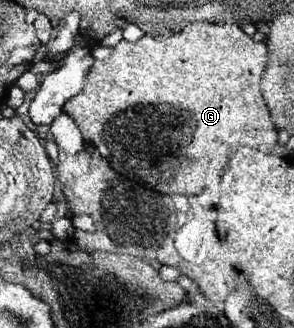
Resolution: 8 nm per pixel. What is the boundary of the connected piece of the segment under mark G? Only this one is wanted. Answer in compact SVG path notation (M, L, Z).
M190 23L188 27L184 27L180 33L174 35L166 35L166 37L154 37L154 35L144 35L140 41L136 43L128 43L128 41L120 41L112 53L108 55L108 59L104 61L96 61L94 69L90 69L90 77L86 81L84 91L78 97L72 97L66 103L66 113L70 113L70 117L76 121L78 129L82 131L82 137L90 143L94 143L94 147L100 151L100 155L110 163L110 167L118 173L128 177L130 181L144 185L148 189L166 193L166 195L197 195L202 191L204 181L216 181L219 179L226 168L226 160L232 149L236 149L238 145L248 145L254 149L260 149L264 153L272 153L276 143L278 143L278 129L274 127L272 119L270 119L270 111L268 105L260 93L260 77L264 73L264 67L268 63L268 47L264 41L254 41L252 37L248 37L236 23Z

